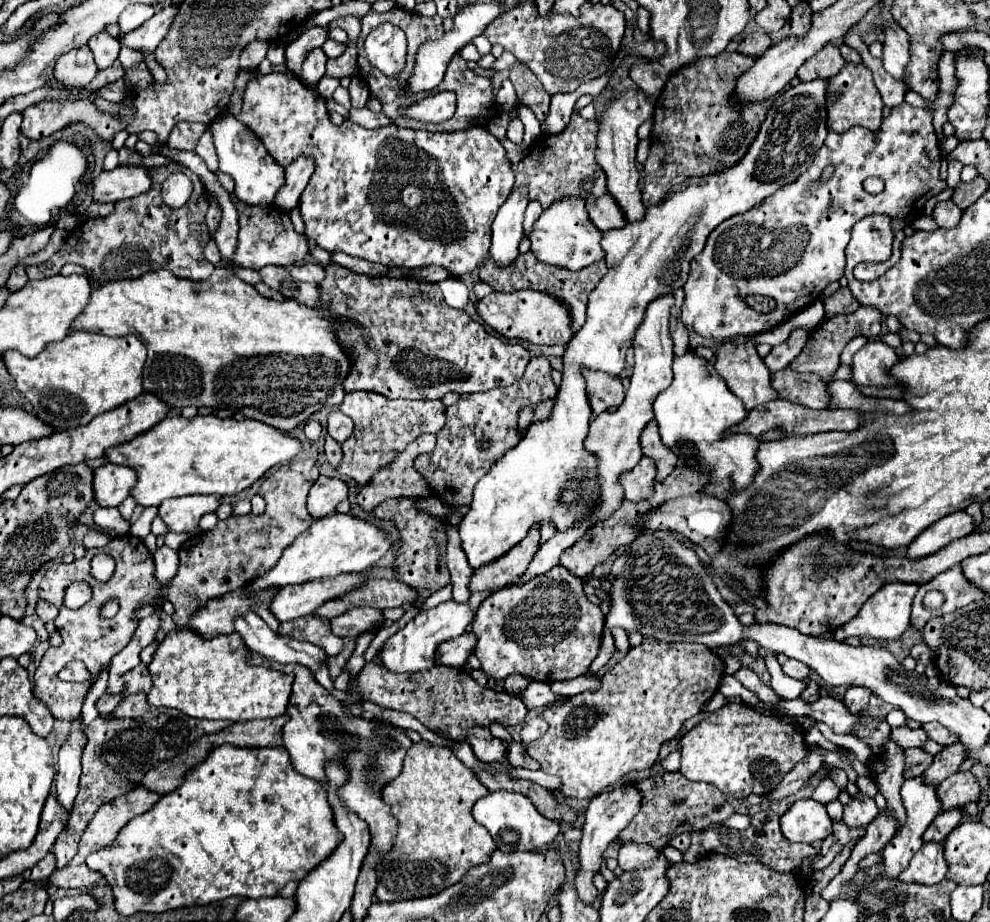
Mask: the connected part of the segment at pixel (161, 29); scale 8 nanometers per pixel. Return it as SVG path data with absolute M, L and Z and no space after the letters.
M166 8L156 12L146 24L142 24L140 28L124 34L120 38L122 46L128 46L132 50L146 50L146 52L154 52L156 46L162 42L162 38L166 36L172 20L176 16L176 8Z

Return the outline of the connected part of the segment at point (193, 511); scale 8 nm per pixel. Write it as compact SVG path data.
M186 496L178 500L166 500L158 508L158 516L164 520L164 524L170 528L170 532L178 534L196 534L198 520L206 512L216 512L220 506L218 496Z

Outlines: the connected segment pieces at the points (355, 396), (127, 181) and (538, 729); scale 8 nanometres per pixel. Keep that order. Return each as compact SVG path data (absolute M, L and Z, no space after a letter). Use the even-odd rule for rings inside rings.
M356 390L346 394L340 410L354 420L354 432L350 440L342 444L344 458L338 474L352 478L360 486L364 486L418 436L426 432L436 434L444 424L446 406L442 404L442 400L390 400L378 392Z
M118 166L94 178L94 202L118 202L148 192L152 186L150 168L146 166Z
M532 718L532 720L526 720L520 736L522 736L522 746L528 748L528 744L532 744L534 740L538 740L540 736L544 736L544 732L548 730L548 724L542 722L540 718Z

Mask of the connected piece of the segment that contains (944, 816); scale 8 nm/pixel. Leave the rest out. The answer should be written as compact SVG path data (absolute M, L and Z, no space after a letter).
M954 808L950 812L940 812L934 822L930 824L930 828L924 832L922 840L924 842L944 842L946 836L962 822L962 810Z

